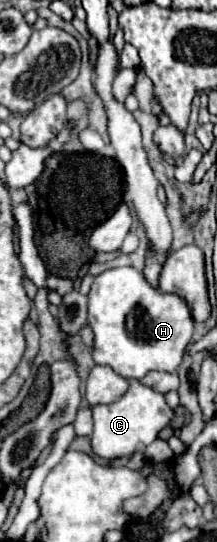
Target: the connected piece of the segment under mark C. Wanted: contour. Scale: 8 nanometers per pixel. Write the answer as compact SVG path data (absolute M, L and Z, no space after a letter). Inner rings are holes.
M137 380L129 382L129 390L121 396L121 400L107 404L107 406L93 406L93 434L91 434L91 448L97 456L105 460L127 458L137 450L149 446L157 434L169 426L173 418L173 410L167 406L165 396L151 390L149 386L139 384Z

